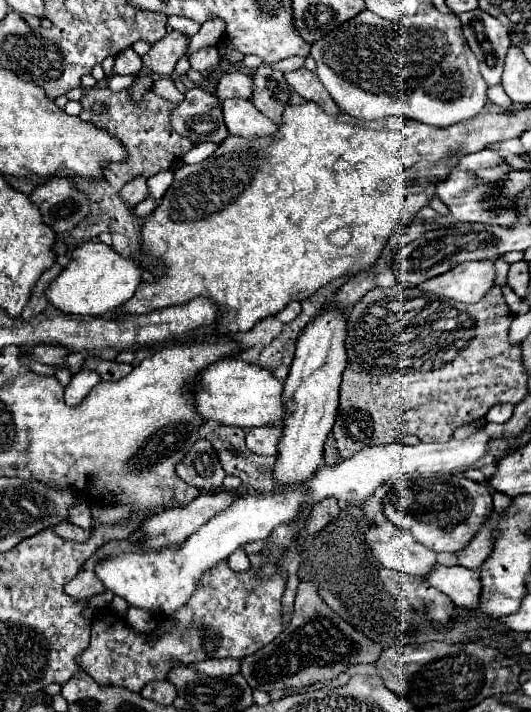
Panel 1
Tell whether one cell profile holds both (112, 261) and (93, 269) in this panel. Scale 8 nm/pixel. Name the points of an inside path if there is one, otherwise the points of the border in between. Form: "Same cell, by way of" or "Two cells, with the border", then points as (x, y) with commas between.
Same cell, by way of (102, 262)

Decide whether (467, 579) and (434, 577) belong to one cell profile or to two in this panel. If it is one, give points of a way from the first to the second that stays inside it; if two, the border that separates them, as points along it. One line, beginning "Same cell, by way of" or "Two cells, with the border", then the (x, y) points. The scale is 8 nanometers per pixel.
Same cell, by way of (451, 579)

